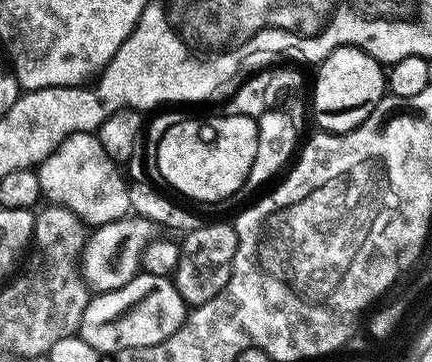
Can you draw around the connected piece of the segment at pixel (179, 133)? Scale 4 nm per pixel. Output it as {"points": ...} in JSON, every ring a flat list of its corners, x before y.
{"points":[[243,111,228,112,228,117,207,117,204,121,197,118,180,119,161,135,161,143,157,147,157,155,153,158,153,165,159,168,163,181,172,185,180,198,188,197,191,201,219,201,226,202,228,197,243,186,249,175,249,167,253,167,253,159,257,156,257,127,258,120]]}

